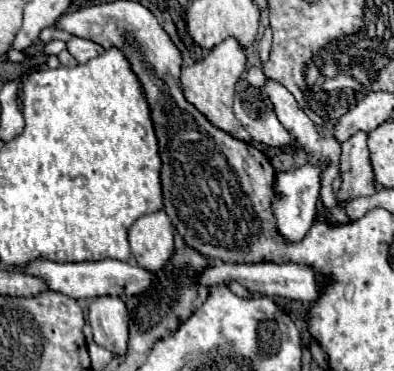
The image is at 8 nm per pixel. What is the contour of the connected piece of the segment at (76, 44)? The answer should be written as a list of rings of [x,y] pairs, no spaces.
[[[71,37],[67,41],[67,51],[79,61],[79,63],[87,63],[89,59],[97,57],[103,53],[103,47],[89,41],[89,39],[81,39],[81,37]]]

